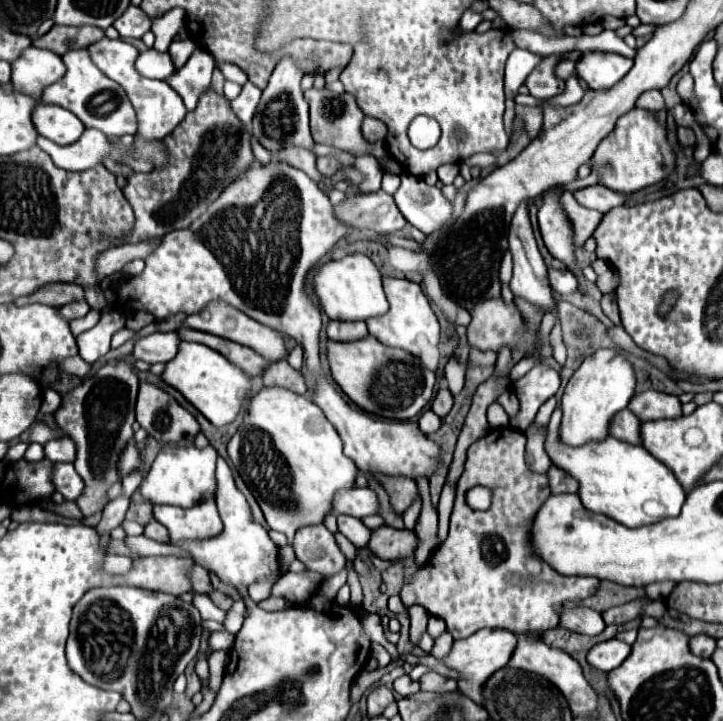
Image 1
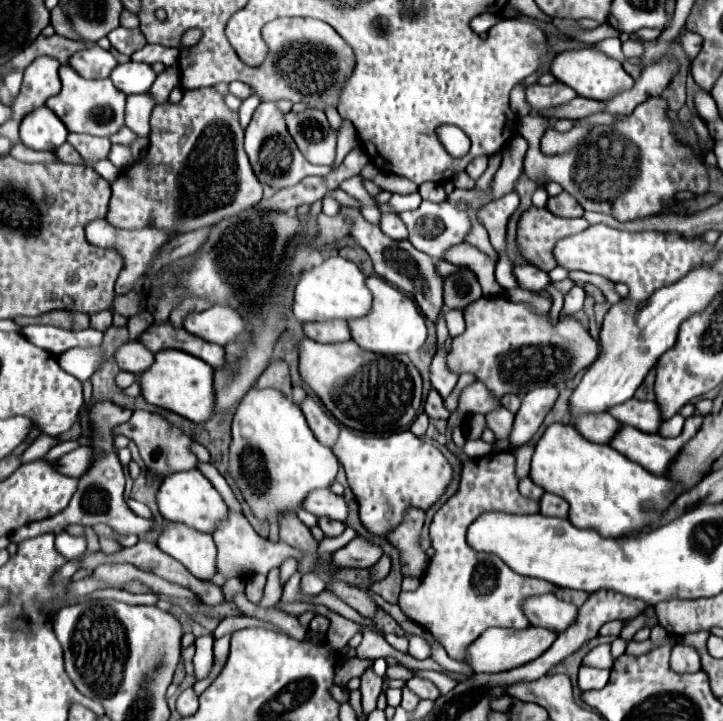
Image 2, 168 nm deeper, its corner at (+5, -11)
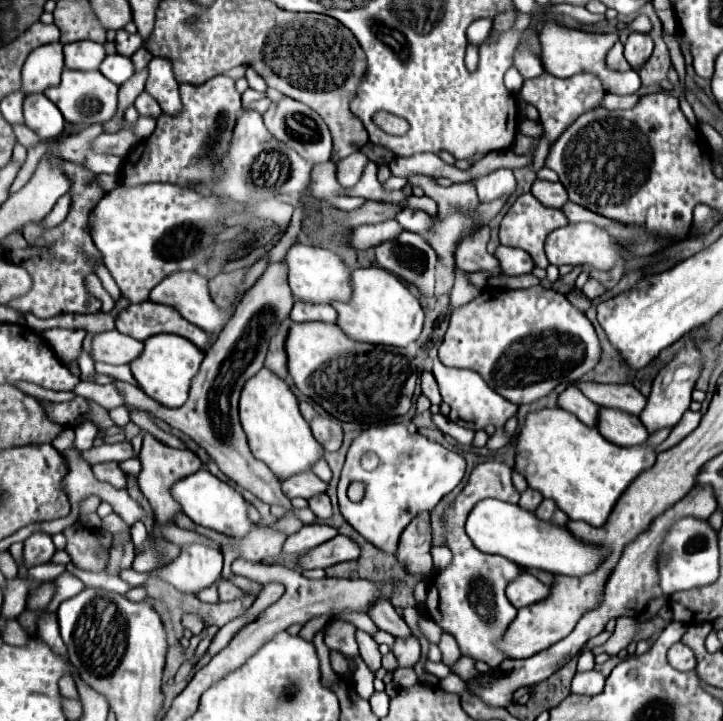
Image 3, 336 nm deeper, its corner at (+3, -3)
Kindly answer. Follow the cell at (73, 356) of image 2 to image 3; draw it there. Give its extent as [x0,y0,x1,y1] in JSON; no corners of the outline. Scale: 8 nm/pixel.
[44,328,86,364]

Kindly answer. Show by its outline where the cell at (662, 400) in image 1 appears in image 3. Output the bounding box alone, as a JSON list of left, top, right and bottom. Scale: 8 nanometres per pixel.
[576,382,646,416]

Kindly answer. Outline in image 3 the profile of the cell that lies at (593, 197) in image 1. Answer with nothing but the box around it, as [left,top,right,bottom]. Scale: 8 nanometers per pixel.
[532,180,568,208]

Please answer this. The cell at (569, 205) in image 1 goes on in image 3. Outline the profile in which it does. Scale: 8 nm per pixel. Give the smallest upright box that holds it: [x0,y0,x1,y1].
[500,194,568,269]

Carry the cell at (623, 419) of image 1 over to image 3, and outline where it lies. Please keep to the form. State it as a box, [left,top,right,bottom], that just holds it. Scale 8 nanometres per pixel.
[558,384,600,426]

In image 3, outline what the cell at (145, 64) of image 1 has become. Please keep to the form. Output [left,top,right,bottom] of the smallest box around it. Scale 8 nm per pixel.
[100,54,134,86]

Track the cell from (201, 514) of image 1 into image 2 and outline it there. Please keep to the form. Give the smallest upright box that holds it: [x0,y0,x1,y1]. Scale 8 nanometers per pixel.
[158,524,216,580]

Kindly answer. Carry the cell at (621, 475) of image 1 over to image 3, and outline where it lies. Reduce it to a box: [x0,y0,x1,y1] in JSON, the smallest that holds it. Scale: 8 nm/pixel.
[516,408,672,526]

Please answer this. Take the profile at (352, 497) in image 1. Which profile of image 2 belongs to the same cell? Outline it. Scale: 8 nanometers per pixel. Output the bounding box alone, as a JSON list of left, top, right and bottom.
[302,488,346,522]

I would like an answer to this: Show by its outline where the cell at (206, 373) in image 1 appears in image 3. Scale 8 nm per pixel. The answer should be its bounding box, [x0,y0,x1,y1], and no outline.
[130,334,204,408]

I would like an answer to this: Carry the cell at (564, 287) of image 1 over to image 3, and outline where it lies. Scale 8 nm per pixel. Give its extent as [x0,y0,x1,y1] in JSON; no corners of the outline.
[494,246,534,276]

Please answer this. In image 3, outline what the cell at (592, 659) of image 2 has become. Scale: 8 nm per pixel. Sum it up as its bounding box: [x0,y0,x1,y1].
[577,650,594,672]

